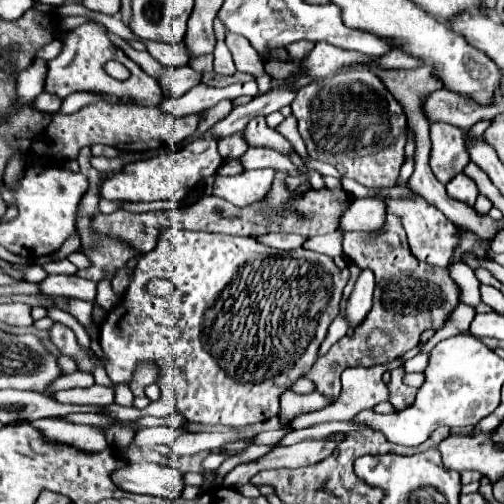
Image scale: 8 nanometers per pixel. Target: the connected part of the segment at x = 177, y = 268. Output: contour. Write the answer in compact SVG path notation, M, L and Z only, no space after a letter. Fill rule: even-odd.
M167 229L159 237L157 247L137 261L133 279L123 293L123 303L127 307L123 323L117 325L117 331L99 333L103 355L83 349L75 333L61 323L49 329L49 339L61 355L69 355L77 361L79 371L93 373L95 365L103 365L109 379L115 383L131 383L141 363L155 365L155 383L175 391L179 397L179 411L189 421L249 425L281 417L279 399L299 377L305 377L317 361L327 329L339 313L347 277L347 269L337 269L333 259L315 251L279 251L263 245L255 237ZM153 279L173 281L175 291L169 297L149 295L145 287Z

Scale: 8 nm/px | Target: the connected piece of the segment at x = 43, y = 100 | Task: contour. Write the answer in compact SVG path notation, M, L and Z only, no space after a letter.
M41 93L39 97L37 97L37 107L41 109L41 111L57 111L59 107L61 107L61 97L57 97L57 95L53 95L53 93Z

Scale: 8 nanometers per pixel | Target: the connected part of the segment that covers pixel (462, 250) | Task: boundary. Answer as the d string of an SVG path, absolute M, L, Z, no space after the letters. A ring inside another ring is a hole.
M457 227L457 247L455 247L449 263L463 261L465 253L473 253L477 259L481 259L487 255L489 245L491 245L491 239L481 239L477 233L473 233L467 227Z

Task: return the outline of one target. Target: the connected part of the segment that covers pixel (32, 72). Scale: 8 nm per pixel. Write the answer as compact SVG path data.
M35 59L35 63L31 63L31 67L17 77L17 101L19 103L33 101L41 91L45 91L45 79L47 79L47 61Z

